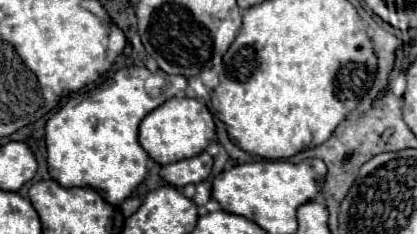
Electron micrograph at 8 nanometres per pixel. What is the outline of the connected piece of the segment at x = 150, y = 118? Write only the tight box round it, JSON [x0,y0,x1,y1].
[139,98,215,164]

